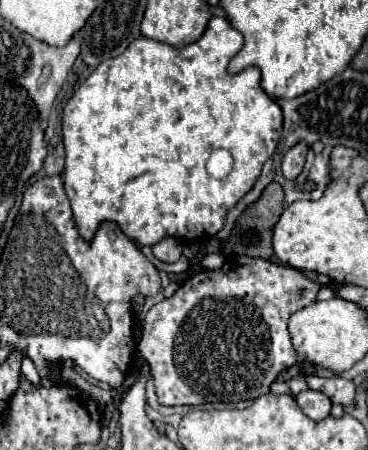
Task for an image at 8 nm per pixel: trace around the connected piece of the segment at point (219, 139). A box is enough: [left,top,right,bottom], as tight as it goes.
[63,16,283,246]

